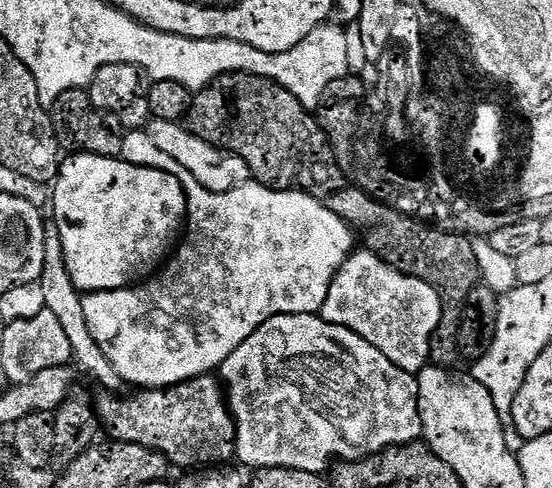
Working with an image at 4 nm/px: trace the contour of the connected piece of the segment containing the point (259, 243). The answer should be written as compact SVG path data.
M144 129L126 133L120 159L127 164L155 168L175 176L187 203L187 225L176 247L177 255L175 250L160 273L144 284L83 297L83 313L91 327L91 336L95 336L95 344L103 348L103 356L111 360L111 368L115 368L122 383L129 385L130 382L133 388L163 390L208 375L220 368L227 356L231 356L231 352L267 320L280 314L317 314L327 300L333 277L354 253L354 227L327 209L320 197L313 198L317 196L312 193L270 190L260 182L250 180L226 194L213 194L203 189L183 164L155 148Z

